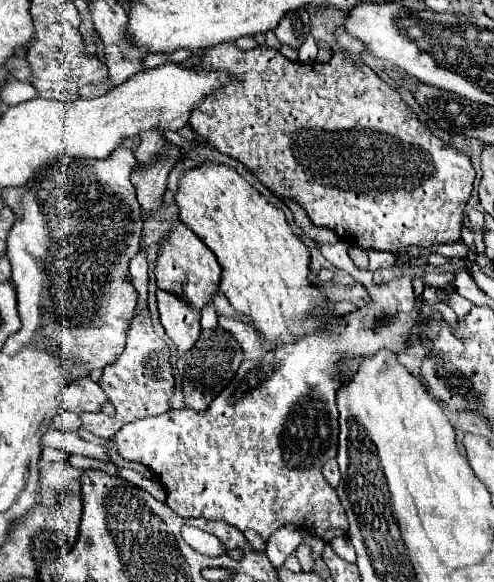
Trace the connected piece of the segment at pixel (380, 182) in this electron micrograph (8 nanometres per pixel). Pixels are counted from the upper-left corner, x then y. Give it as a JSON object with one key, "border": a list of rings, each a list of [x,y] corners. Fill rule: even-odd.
{"border":[[[229,42],[217,44],[213,48],[203,50],[199,64],[193,66],[195,72],[225,72],[229,76],[229,82],[221,88],[217,88],[215,92],[211,92],[209,96],[205,96],[203,102],[195,104],[195,108],[191,110],[191,118],[189,124],[191,128],[201,134],[203,138],[207,138],[221,154],[227,154],[241,163],[243,163],[250,171],[254,172],[259,180],[277,196],[285,198],[285,200],[295,200],[297,204],[301,204],[311,222],[319,224],[319,226],[327,226],[331,228],[339,238],[343,238],[343,242],[349,244],[357,244],[359,248],[365,250],[383,250],[383,252],[391,252],[391,254],[399,254],[399,252],[407,252],[409,248],[417,246],[417,248],[435,248],[441,244],[455,244],[461,242],[461,226],[463,226],[463,208],[469,200],[471,194],[471,186],[475,180],[475,170],[469,162],[469,158],[465,154],[461,154],[459,150],[455,150],[453,146],[443,144],[439,138],[435,138],[417,118],[417,114],[401,100],[401,96],[397,94],[397,90],[393,90],[391,86],[387,86],[367,64],[351,60],[345,52],[337,50],[333,52],[333,58],[327,64],[319,64],[319,62],[291,62],[287,60],[279,50],[273,48],[263,48],[257,46],[253,50],[239,50]],[[283,182],[291,182],[291,186],[287,188]]]}

